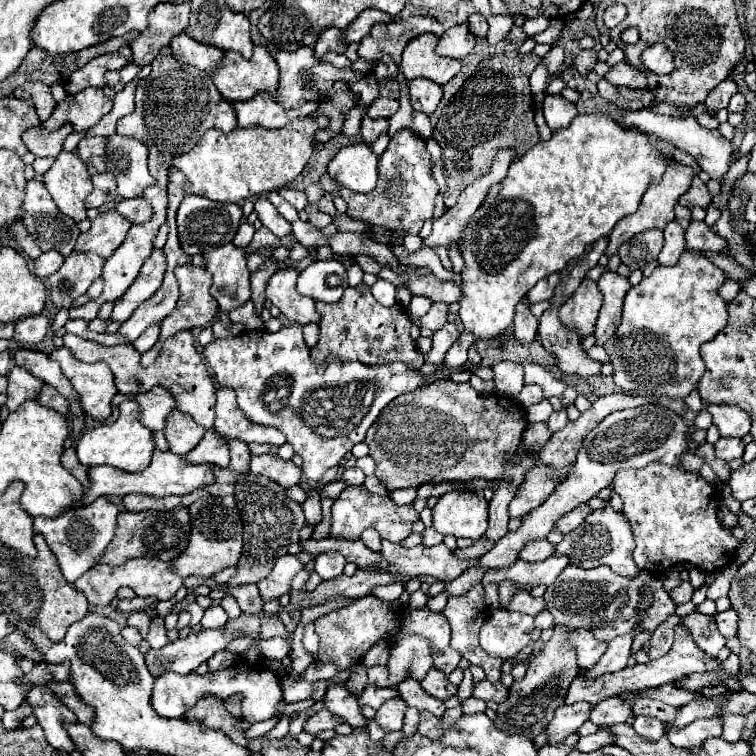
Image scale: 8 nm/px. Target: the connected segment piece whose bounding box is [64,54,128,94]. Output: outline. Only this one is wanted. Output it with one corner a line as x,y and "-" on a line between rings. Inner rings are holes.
120,54
98,56
98,58
90,60
84,68
76,70
70,76
70,80
64,84
64,88
66,88
68,94
78,94
78,92
82,92
84,88
90,88
90,86
104,86
106,84
104,72
106,70
120,70
126,64
128,64
128,60

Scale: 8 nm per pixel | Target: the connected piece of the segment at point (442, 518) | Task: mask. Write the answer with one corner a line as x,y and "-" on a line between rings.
452,490
438,498
438,504
432,508
432,512
434,512
434,528
444,536
454,534
456,538
464,536
464,538
478,540
480,536
484,536
488,528
488,500
484,500
476,492

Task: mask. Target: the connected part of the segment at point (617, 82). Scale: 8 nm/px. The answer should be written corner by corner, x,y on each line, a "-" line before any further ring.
620,62
610,68
610,72
604,76
614,86
626,86
626,88
646,88
646,76
632,68
626,62

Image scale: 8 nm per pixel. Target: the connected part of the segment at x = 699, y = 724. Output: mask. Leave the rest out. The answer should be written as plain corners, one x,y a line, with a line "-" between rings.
718,716
710,720
696,720
686,728
668,730
668,740
678,748
700,748
706,738
722,736
722,720

